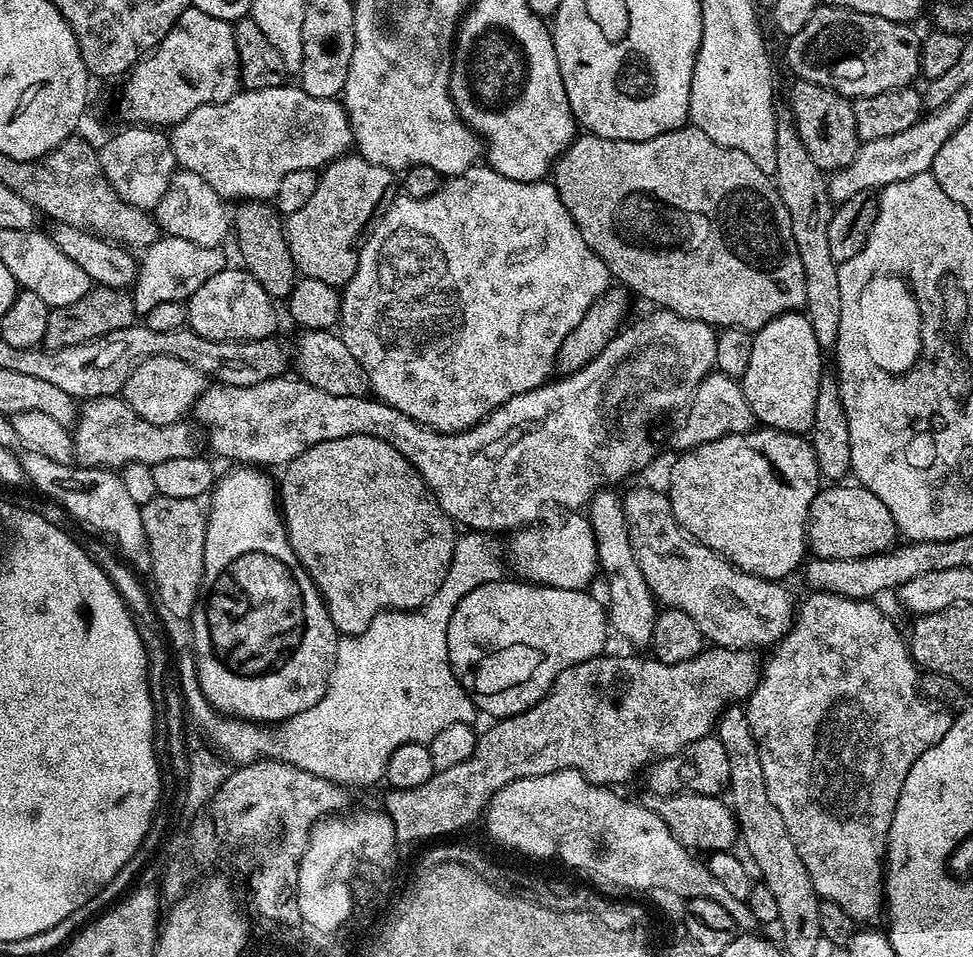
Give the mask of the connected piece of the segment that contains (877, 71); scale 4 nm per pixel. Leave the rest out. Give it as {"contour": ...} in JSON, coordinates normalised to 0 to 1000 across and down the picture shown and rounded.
{"contour":[[[841,6],[837,19],[808,42],[815,80],[855,92],[873,102],[934,91],[937,83],[947,78],[947,45],[947,39],[941,39],[940,31],[933,25],[850,6]]]}

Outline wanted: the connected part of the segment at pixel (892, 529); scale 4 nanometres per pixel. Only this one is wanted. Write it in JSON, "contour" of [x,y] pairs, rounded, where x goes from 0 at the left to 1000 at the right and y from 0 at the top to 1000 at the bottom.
{"contour":[[[863,504],[858,508],[844,509],[843,513],[839,515],[837,525],[832,525],[832,533],[830,534],[830,573],[836,582],[845,585],[886,583],[887,581],[897,581],[900,577],[914,576],[922,567],[921,546],[915,537],[915,533],[911,533],[911,525],[906,525],[906,520],[902,520],[902,516],[890,512],[883,505],[872,505]]]}

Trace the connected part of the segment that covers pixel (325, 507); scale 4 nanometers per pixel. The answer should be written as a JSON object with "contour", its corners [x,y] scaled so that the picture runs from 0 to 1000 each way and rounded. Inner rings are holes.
{"contour":[[[364,454],[360,458],[343,458],[339,462],[327,462],[319,466],[306,479],[302,479],[297,485],[291,486],[292,493],[286,497],[286,530],[288,538],[292,541],[292,553],[296,559],[298,571],[310,587],[310,591],[319,600],[319,604],[325,610],[329,624],[333,626],[335,637],[343,650],[346,661],[350,666],[370,665],[384,650],[390,639],[422,639],[443,627],[446,621],[450,621],[450,612],[454,612],[454,606],[458,598],[462,596],[464,583],[467,580],[468,564],[471,552],[467,544],[457,537],[454,529],[450,529],[448,518],[441,510],[440,505],[432,498],[430,491],[401,462],[393,462],[393,458],[384,458],[376,454]]]}

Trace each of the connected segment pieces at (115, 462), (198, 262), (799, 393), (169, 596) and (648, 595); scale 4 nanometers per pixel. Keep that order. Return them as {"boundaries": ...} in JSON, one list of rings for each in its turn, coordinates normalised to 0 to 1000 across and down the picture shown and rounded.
{"boundaries":[[[[122,413],[91,418],[81,427],[76,440],[77,480],[88,489],[124,491],[136,484],[157,486],[175,483],[175,479],[200,476],[203,468],[200,458],[197,457],[198,444],[194,443],[150,441],[150,437],[143,435]]],[[[165,246],[143,269],[140,295],[135,302],[138,324],[141,328],[150,328],[162,316],[192,316],[212,290],[220,290],[220,286],[231,280],[230,262],[229,258],[213,259],[191,249]]],[[[825,325],[809,326],[783,341],[773,352],[775,366],[771,366],[771,382],[767,382],[767,391],[763,394],[765,415],[784,446],[799,447],[805,451],[830,454],[837,441],[837,424],[841,420],[843,406],[843,372],[845,365],[841,362],[841,353],[837,353],[837,345],[832,345],[832,336]]],[[[161,517],[145,530],[144,536],[146,550],[150,550],[150,562],[154,566],[154,605],[160,609],[159,626],[162,631],[164,626],[163,634],[169,634],[179,647],[192,649],[206,626],[214,549],[211,528],[205,521],[171,520]]],[[[629,510],[614,511],[612,517],[605,522],[602,533],[612,558],[614,588],[626,604],[623,643],[632,661],[634,659],[639,662],[650,673],[666,675],[670,672],[676,628],[670,622],[668,612],[664,612],[664,604],[660,604],[660,596],[656,596],[656,587],[652,587],[640,533],[640,519],[632,514],[633,512]]]]}

